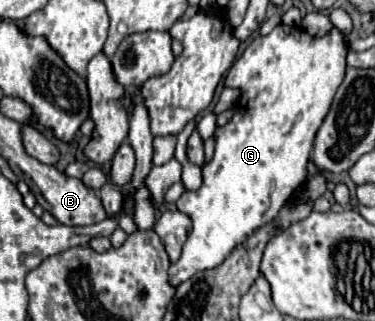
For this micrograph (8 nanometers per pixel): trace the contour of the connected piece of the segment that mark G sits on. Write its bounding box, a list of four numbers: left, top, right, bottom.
[169,24,345,286]

